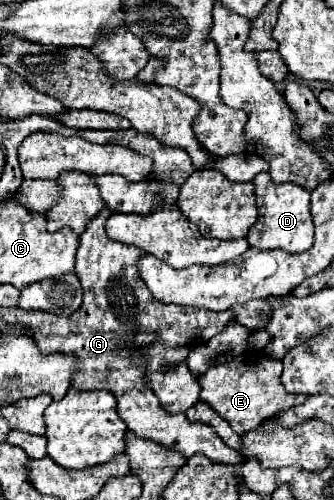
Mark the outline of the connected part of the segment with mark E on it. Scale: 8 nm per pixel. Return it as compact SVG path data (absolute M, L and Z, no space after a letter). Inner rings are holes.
M241 354L221 366L211 366L205 374L199 376L201 394L199 400L209 404L223 420L229 422L229 426L241 436L249 430L257 428L259 422L275 416L281 410L293 408L297 404L303 404L307 396L303 394L289 394L281 384L281 360L275 358L263 358L257 354Z

